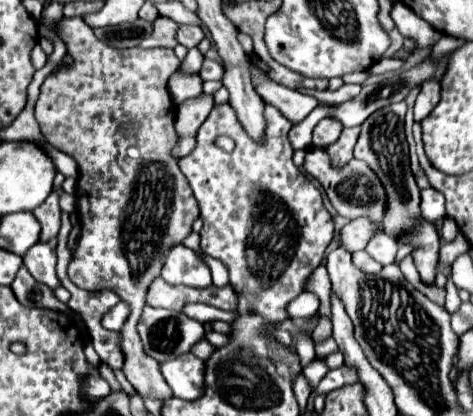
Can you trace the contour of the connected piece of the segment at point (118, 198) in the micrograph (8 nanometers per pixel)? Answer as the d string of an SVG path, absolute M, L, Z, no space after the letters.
M63 16L63 20L59 20L59 24L55 24L55 32L67 44L67 52L71 54L73 62L69 66L59 68L59 72L49 74L45 78L45 82L41 84L41 94L39 94L39 100L35 102L35 120L37 120L39 128L41 128L43 138L49 144L53 144L57 150L61 150L61 152L69 154L71 158L75 158L75 162L79 164L79 178L77 178L75 198L77 198L77 214L79 214L79 220L81 220L81 234L77 238L77 248L75 248L73 258L69 262L67 276L75 282L75 286L79 286L83 290L105 290L107 288L107 290L113 290L125 304L129 304L131 312L127 316L127 322L121 328L121 352L123 352L123 358L125 358L123 374L133 384L133 388L139 392L139 396L143 396L143 398L151 396L151 398L157 398L157 400L167 400L167 398L173 396L173 392L171 392L169 384L165 382L165 378L163 378L163 374L159 370L159 362L155 358L147 356L147 352L143 352L143 344L141 344L139 334L137 334L137 322L139 322L141 310L145 306L147 288L159 276L167 252L171 250L171 246L181 244L183 238L191 234L191 224L199 216L199 206L197 206L197 200L195 200L195 196L193 196L193 192L191 192L191 188L187 184L187 178L179 170L177 160L173 160L173 156L171 156L171 148L177 142L177 134L175 134L175 128L173 128L173 124L175 124L175 104L173 104L173 98L169 96L167 80L179 68L179 58L175 56L175 52L171 48L149 48L149 50L143 50L143 48L127 48L127 50L111 48L109 44L103 44L93 34L93 30L83 22L83 18L67 18L67 16Z

